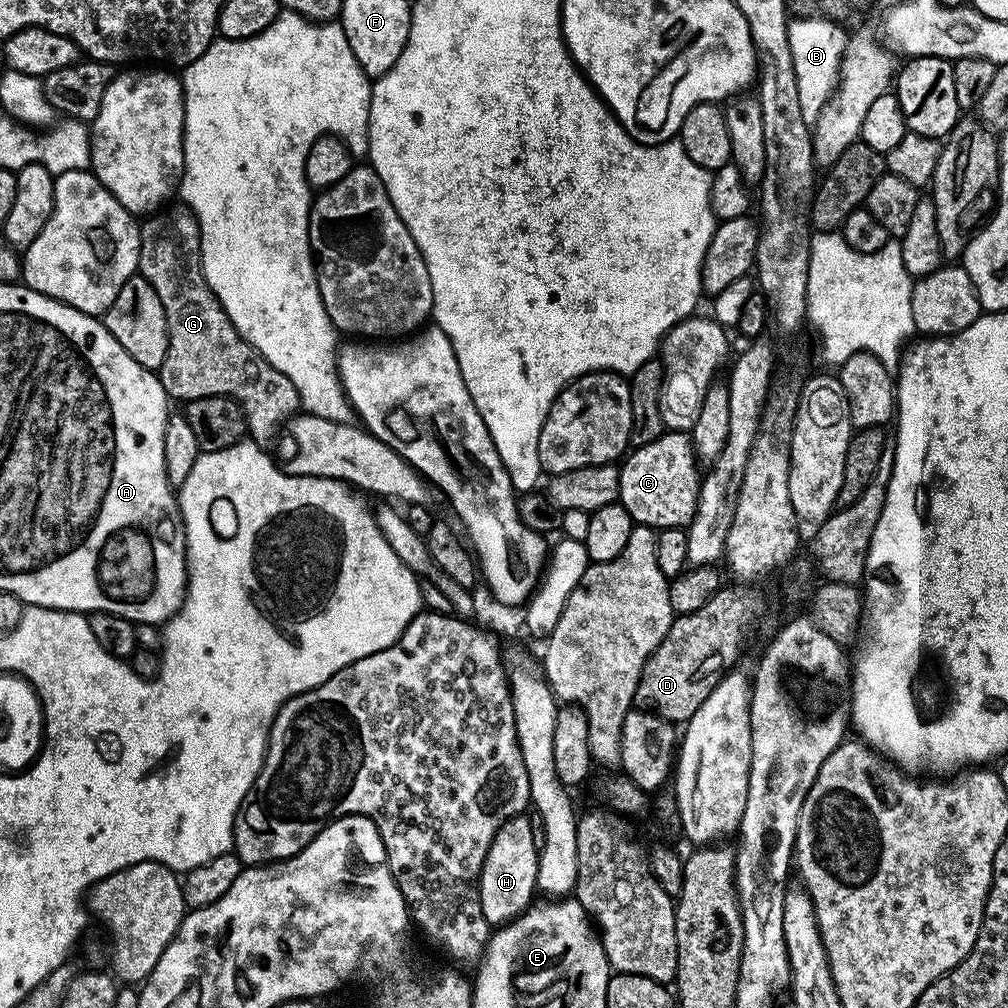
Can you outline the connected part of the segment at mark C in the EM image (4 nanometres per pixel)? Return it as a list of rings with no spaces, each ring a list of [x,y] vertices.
[[[665,431],[654,442],[641,448],[633,447],[619,465],[618,503],[630,514],[633,525],[657,530],[687,528],[700,501],[701,477],[696,476],[696,467],[698,461],[689,433]]]

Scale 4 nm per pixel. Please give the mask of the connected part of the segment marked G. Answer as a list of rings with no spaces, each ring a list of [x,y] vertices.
[[[176,202],[173,208],[169,206],[161,207],[159,210],[151,213],[147,217],[148,221],[140,224],[140,267],[139,275],[146,278],[146,282],[150,282],[150,286],[154,286],[154,294],[158,294],[158,298],[162,302],[162,310],[166,310],[166,322],[168,323],[168,349],[166,350],[166,358],[162,362],[162,366],[158,370],[158,375],[162,386],[168,391],[169,397],[173,401],[187,402],[189,400],[197,400],[198,398],[206,398],[207,396],[229,396],[231,400],[237,400],[240,408],[244,411],[244,417],[248,423],[247,435],[251,437],[257,445],[268,446],[268,443],[275,438],[280,432],[280,427],[287,425],[292,417],[301,411],[300,395],[294,386],[294,382],[290,378],[286,378],[286,374],[282,374],[277,368],[272,368],[270,362],[266,362],[266,358],[262,356],[259,350],[246,342],[240,336],[240,331],[230,322],[230,318],[226,314],[224,307],[218,302],[218,298],[214,294],[214,290],[210,290],[210,286],[206,282],[206,278],[202,274],[202,266],[200,265],[200,227],[196,221],[195,214],[189,210],[183,203]]]

